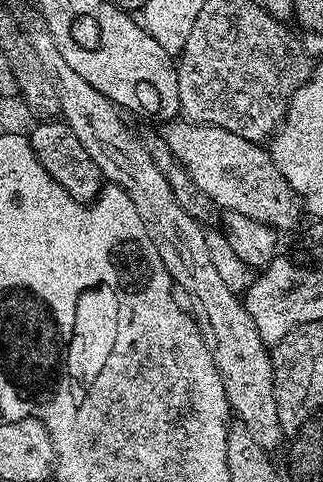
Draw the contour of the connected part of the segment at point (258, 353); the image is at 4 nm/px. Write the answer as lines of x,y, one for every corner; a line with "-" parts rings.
31,18
28,22
26,20
25,26
30,31
33,48
37,50
41,63
59,86
62,121
67,123
73,136
81,140
85,152
93,156
93,164
97,164
104,179
110,185
122,188
129,200
133,200
145,224
145,232
149,232
149,240
153,240
157,256
161,256
161,264
165,264
172,283
182,293
184,290
199,309
198,317
205,327
203,339
221,376
230,413
243,422
249,432
253,432
253,438
261,444
261,448
275,452
279,445
284,445
285,435
277,416
271,350
261,340
257,324
253,324
253,316
249,316
240,295
226,286
213,260
209,260
209,244
205,244
207,230
199,227
198,220
179,203
182,202
180,195
171,187
161,168
157,168
150,149
146,145
143,147
142,140
127,127
120,107
101,96
101,92
97,92
85,76
77,76
77,72
65,64
65,56
47,31
44,19

